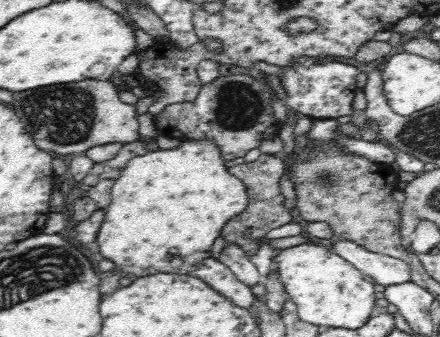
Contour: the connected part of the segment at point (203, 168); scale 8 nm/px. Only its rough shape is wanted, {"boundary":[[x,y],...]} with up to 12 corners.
{"boundary":[[211,140],[134,156],[100,254],[190,274],[248,204]]}

